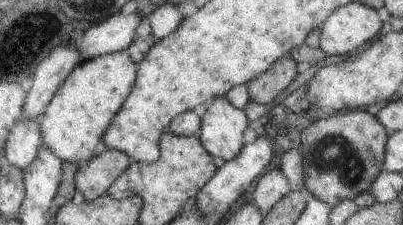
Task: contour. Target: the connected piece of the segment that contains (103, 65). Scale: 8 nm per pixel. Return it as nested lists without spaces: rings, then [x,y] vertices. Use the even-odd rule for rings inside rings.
[[[122,51],[96,55],[78,63],[54,92],[39,117],[41,146],[64,163],[91,159],[108,123],[130,94],[136,69],[137,64]]]

